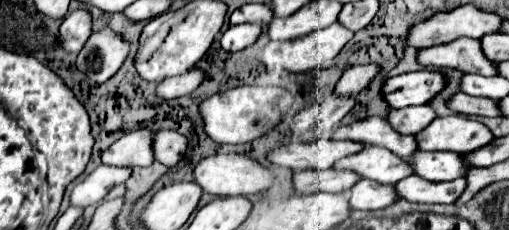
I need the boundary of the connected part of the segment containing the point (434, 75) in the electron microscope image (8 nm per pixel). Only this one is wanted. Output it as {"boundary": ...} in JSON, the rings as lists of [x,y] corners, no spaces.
{"boundary":[[[430,70],[392,76],[384,84],[384,98],[392,108],[430,104],[430,100],[444,90],[446,82],[446,74]]]}

